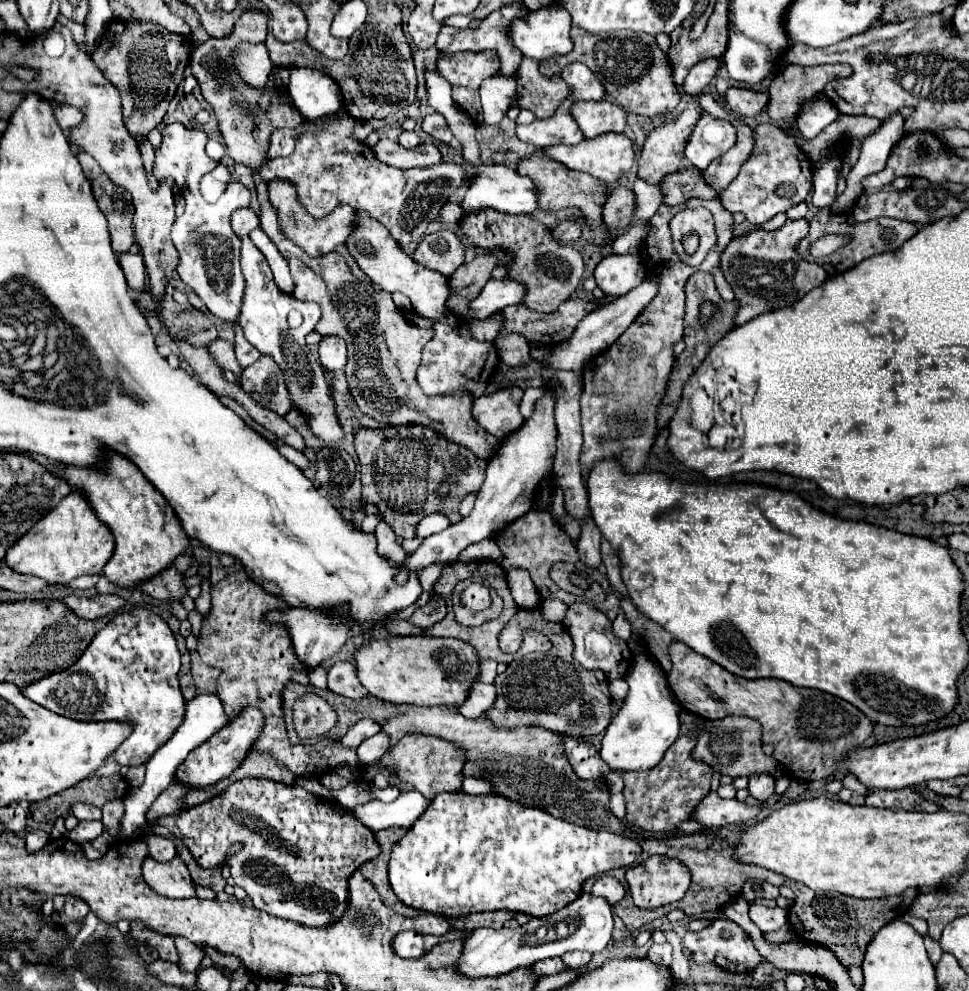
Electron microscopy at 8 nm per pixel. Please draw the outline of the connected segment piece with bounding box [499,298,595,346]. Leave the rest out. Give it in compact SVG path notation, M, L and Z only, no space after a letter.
M569 298L569 300L565 300L555 312L551 312L551 314L541 314L541 312L535 312L535 310L529 310L529 308L525 308L523 304L515 304L515 306L507 306L507 308L503 308L499 314L501 314L501 318L503 318L503 326L501 326L501 332L499 334L521 334L521 336L525 336L527 338L527 342L529 344L551 344L551 346L555 346L555 344L559 344L559 342L563 342L565 338L569 338L571 334L573 334L573 330L577 328L577 324L579 324L579 320L583 320L591 310L595 308L595 304L591 304L591 302L583 302L583 300L579 300L579 298Z

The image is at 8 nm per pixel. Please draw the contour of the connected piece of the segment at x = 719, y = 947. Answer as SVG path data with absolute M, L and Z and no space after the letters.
M719 918L711 926L699 930L695 934L685 934L683 944L691 952L691 958L695 962L699 962L699 964L715 962L717 966L721 966L725 970L731 970L731 972L753 970L763 962L757 948L753 946L753 940L749 938L749 934L739 924L735 924L733 920L727 920L727 918Z

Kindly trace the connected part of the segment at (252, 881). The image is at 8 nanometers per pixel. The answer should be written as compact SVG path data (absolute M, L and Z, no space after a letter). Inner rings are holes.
M243 778L213 800L173 816L161 816L155 824L165 826L175 838L179 838L199 866L215 868L225 860L231 866L235 884L249 894L255 908L305 926L327 926L339 920L347 900L349 876L379 852L373 832L347 808L341 808L339 804L315 796L299 786L295 788L267 778ZM233 842L243 842L243 850L235 856L227 856Z

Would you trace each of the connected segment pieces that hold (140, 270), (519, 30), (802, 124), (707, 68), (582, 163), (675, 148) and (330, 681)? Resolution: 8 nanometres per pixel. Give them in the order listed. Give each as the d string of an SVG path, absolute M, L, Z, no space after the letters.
M123 252L119 254L119 264L123 268L123 274L127 278L127 284L131 290L143 290L145 286L145 264L143 264L143 258L141 254L129 254L129 252Z
M551 4L547 8L539 8L535 12L527 12L527 16L523 18L515 18L509 26L509 40L515 48L519 48L523 52L523 56L535 58L535 60L545 60L551 56L561 56L571 52L573 44L569 38L569 30L571 30L571 16L569 12L561 6L561 4Z
M815 96L803 104L797 116L797 128L805 140L813 140L825 126L835 122L837 116L839 112L827 96Z
M707 58L703 62L697 62L689 70L689 76L683 82L683 92L689 94L689 96L701 94L709 86L709 82L717 76L717 72L719 72L721 66L723 66L721 58Z
M601 134L597 138L591 140L581 140L579 144L568 146L559 144L553 148L545 148L545 152L553 158L559 160L561 164L565 164L571 170L581 170L587 172L591 176L595 176L597 180L605 182L605 184L615 184L625 172L631 170L633 162L635 162L635 150L633 150L633 142L625 136L625 134Z
M691 102L677 120L655 128L647 136L641 150L641 158L637 162L637 176L649 184L659 184L661 176L677 172L685 150L685 140L689 138L689 132L693 130L693 124L697 124L699 116L701 110L697 102Z
M335 662L327 672L327 688L339 696L359 700L369 692L361 686L357 678L357 668L351 662Z

